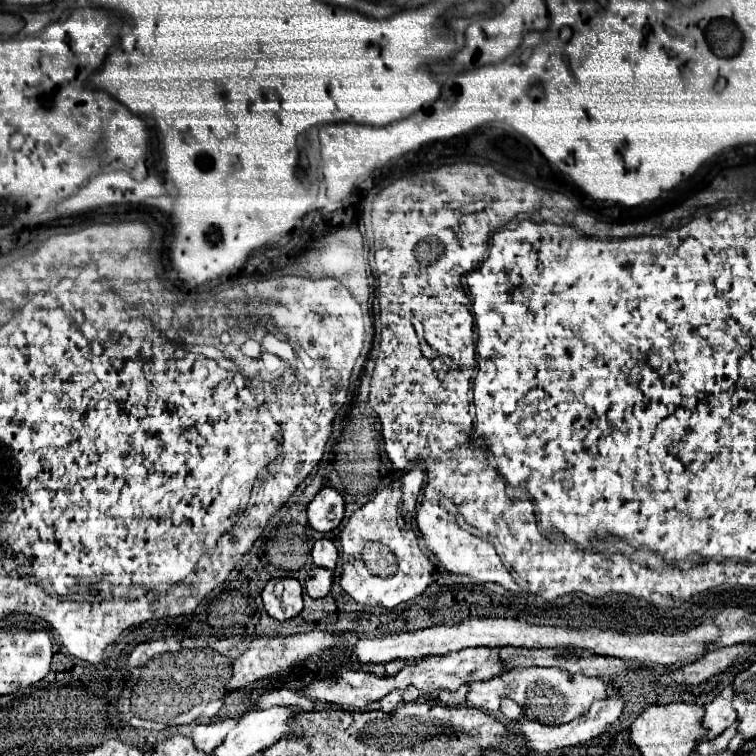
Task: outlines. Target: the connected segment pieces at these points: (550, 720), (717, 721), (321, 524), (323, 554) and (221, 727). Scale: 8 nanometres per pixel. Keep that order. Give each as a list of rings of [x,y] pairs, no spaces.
[[[515,667],[487,681],[469,685],[467,701],[471,707],[477,707],[485,713],[495,715],[499,711],[499,699],[509,697],[517,705],[521,705],[527,719],[539,721],[543,725],[563,725],[587,713],[593,701],[605,699],[607,697],[605,689],[607,685],[601,679],[593,679],[583,673],[571,675],[557,667],[549,667],[549,669],[547,667]]]
[[[729,685],[729,687],[725,687],[725,689],[721,691],[719,697],[715,697],[715,699],[705,707],[703,725],[705,725],[705,729],[709,731],[709,733],[707,733],[707,739],[711,739],[711,735],[713,735],[713,737],[721,735],[727,727],[731,727],[731,725],[737,721],[737,713],[735,713],[735,709],[733,709],[733,705],[731,705],[733,695],[735,695],[735,691],[733,691],[733,687]]]
[[[331,487],[321,489],[307,507],[309,525],[321,533],[327,533],[339,527],[343,515],[345,515],[345,501],[341,493],[337,493]]]
[[[323,537],[323,539],[315,541],[311,555],[313,555],[313,561],[315,561],[315,565],[317,565],[317,567],[331,569],[331,571],[337,567],[339,553],[337,553],[337,547],[333,545],[333,541],[331,541],[331,539],[327,539],[327,537]]]
[[[221,719],[209,725],[197,725],[191,735],[195,741],[195,747],[211,755],[223,743],[223,737],[227,737],[229,729],[233,729],[235,725],[237,725],[237,719]]]

